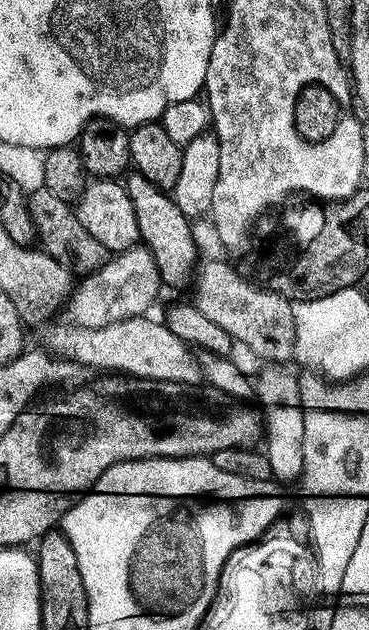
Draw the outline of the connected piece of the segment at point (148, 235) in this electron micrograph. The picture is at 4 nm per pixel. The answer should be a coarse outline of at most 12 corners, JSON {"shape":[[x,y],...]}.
{"shape":[[137,171],[124,181],[161,282],[199,264],[191,218]]}

